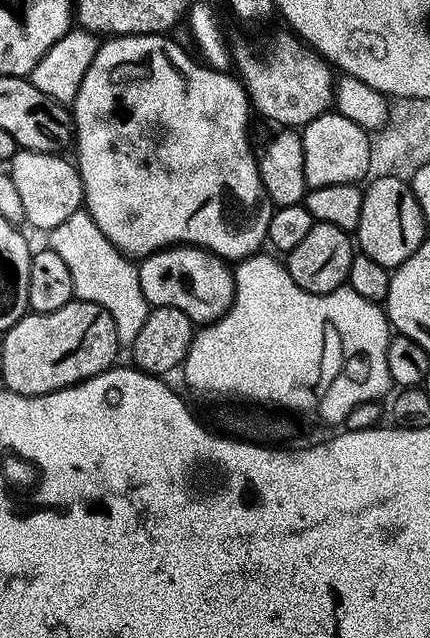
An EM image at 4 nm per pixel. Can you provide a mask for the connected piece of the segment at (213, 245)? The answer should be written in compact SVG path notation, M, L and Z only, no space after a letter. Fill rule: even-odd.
M152 33L150 35L113 36L101 43L95 54L94 62L90 62L90 70L86 70L86 78L82 78L82 82L78 86L76 99L70 105L74 129L74 149L76 148L74 163L76 169L79 170L84 187L83 207L98 226L98 230L102 230L102 234L106 234L109 242L129 258L149 255L138 264L142 294L148 300L149 305L177 307L178 310L182 310L183 314L189 316L193 325L203 326L213 324L215 320L226 315L236 293L233 269L227 268L224 260L239 262L248 256L257 255L263 249L260 247L265 247L274 205L268 201L268 195L262 186L258 156L255 151L252 153L252 144L248 141L250 105L243 83L231 71L210 68L207 64L197 62L195 59L192 61L182 45L175 44L174 41L168 39L172 38L163 33ZM107 136L112 136L112 144L100 144Z

